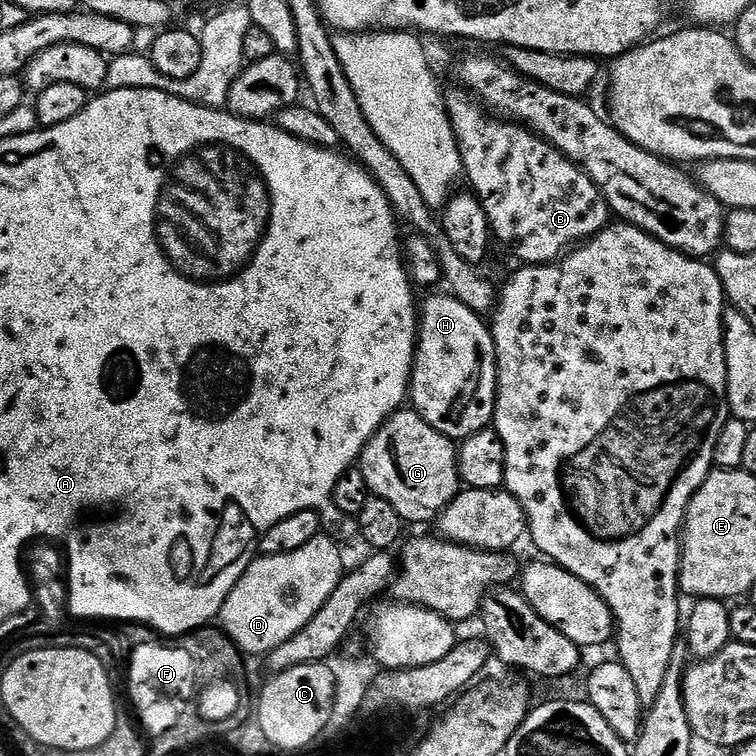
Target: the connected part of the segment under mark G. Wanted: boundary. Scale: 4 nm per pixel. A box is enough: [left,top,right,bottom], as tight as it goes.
[358,410,462,525]

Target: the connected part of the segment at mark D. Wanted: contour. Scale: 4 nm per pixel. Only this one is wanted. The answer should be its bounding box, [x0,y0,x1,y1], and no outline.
[219,534,346,656]

